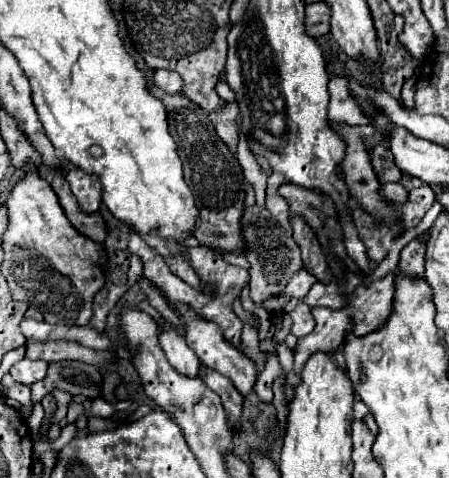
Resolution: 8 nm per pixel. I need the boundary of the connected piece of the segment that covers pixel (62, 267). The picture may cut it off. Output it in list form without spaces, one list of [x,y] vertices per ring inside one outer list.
[[[33,165],[25,167],[25,175],[15,183],[5,203],[7,207],[7,231],[3,233],[3,275],[15,301],[27,301],[29,307],[39,309],[43,319],[51,325],[87,325],[93,315],[93,297],[105,285],[105,275],[99,263],[105,261],[103,245],[79,235],[67,221],[51,185],[39,177]]]

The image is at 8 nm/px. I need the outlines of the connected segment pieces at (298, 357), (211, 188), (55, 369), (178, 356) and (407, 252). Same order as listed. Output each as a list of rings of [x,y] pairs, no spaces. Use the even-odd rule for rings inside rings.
[[[389,273],[387,277],[383,277],[383,279],[375,281],[375,283],[371,283],[369,287],[359,285],[359,287],[351,293],[351,305],[347,305],[347,307],[343,307],[343,309],[333,311],[333,309],[327,309],[327,307],[315,307],[315,309],[313,309],[313,317],[315,317],[317,325],[315,325],[315,329],[313,329],[309,335],[301,337],[301,339],[297,341],[297,345],[295,345],[295,351],[293,351],[293,355],[295,355],[293,373],[299,375],[299,373],[303,371],[303,369],[301,369],[303,363],[307,363],[307,359],[309,359],[313,353],[317,353],[317,351],[333,353],[333,351],[337,351],[337,349],[343,345],[343,339],[345,339],[345,333],[347,333],[347,331],[353,331],[357,337],[361,337],[361,335],[367,335],[367,333],[371,333],[371,331],[375,331],[377,327],[381,327],[381,323],[383,323],[383,321],[389,317],[389,313],[391,313],[393,291],[395,291],[395,287],[393,287],[393,275]]]
[[[151,87],[151,95],[155,95],[165,103],[171,137],[177,143],[177,153],[183,161],[183,177],[189,189],[193,191],[195,205],[199,209],[201,223],[197,227],[197,233],[193,233],[193,237],[205,247],[243,255],[239,253],[239,245],[243,245],[243,237],[239,237],[239,225],[243,215],[245,179],[237,163],[237,157],[229,153],[227,145],[217,137],[211,121],[207,119],[207,115],[199,105],[195,105],[181,93],[169,95],[157,87]]]
[[[79,361],[49,363],[45,379],[31,385],[31,401],[33,405],[41,403],[41,399],[53,389],[63,389],[71,395],[81,393],[85,397],[95,397],[99,393],[99,385],[101,385],[101,373],[93,365]]]
[[[167,325],[167,331],[159,335],[159,343],[171,363],[171,367],[177,373],[183,373],[185,377],[197,377],[199,375],[199,357],[187,347],[185,339],[175,333],[171,325]]]
[[[415,237],[413,241],[409,241],[403,247],[399,267],[403,269],[403,273],[411,273],[411,275],[421,273],[423,275],[423,261],[425,261],[425,243]]]

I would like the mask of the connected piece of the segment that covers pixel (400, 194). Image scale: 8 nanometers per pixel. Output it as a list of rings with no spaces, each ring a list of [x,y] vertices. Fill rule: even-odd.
[[[385,183],[381,185],[381,195],[387,197],[389,201],[405,201],[407,189],[401,183]]]

